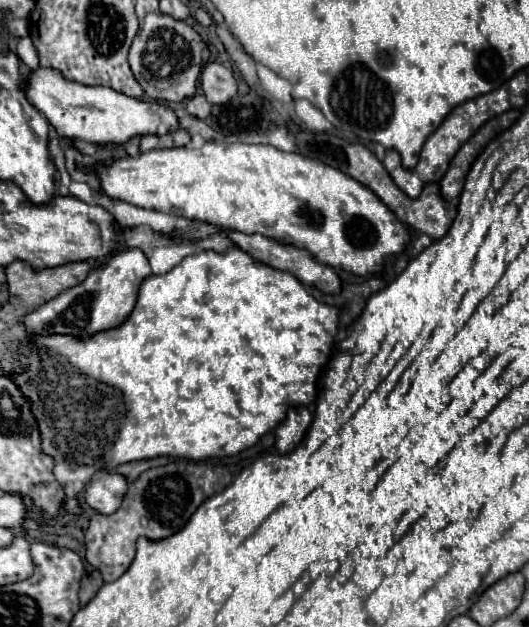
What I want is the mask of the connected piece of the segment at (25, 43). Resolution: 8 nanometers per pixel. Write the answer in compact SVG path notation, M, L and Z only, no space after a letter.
M23 37L23 39L19 41L19 45L17 45L17 55L19 55L19 59L21 59L25 65L29 65L33 71L39 69L39 55L37 55L37 49L33 47L31 37Z

